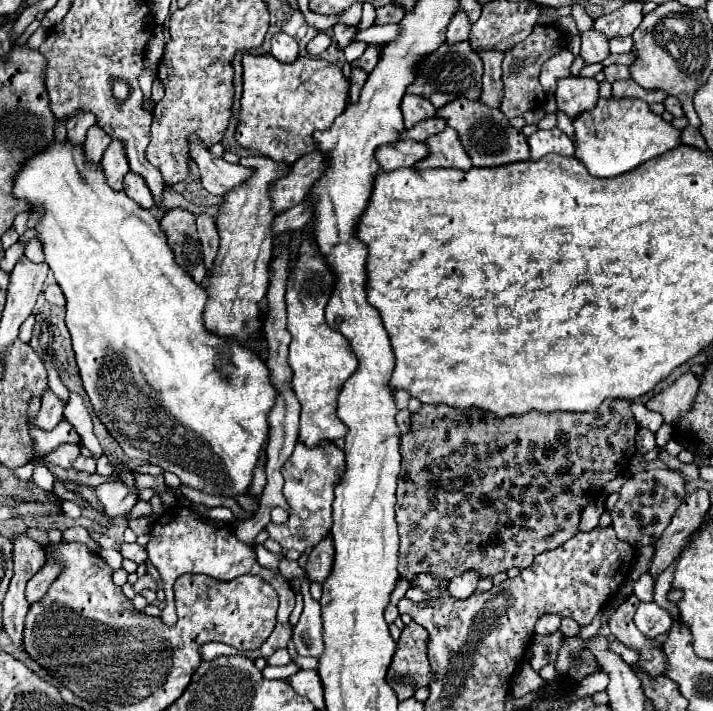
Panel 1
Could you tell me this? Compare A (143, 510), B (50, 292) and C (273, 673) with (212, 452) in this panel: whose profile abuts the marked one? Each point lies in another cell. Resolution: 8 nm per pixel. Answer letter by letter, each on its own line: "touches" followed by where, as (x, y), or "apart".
A: apart
B: touches (62, 293)
C: apart

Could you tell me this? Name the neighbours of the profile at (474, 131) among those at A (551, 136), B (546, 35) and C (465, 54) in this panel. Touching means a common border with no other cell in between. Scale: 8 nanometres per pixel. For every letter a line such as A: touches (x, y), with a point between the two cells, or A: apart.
A: touches (528, 147)
B: touches (504, 114)
C: touches (458, 98)

